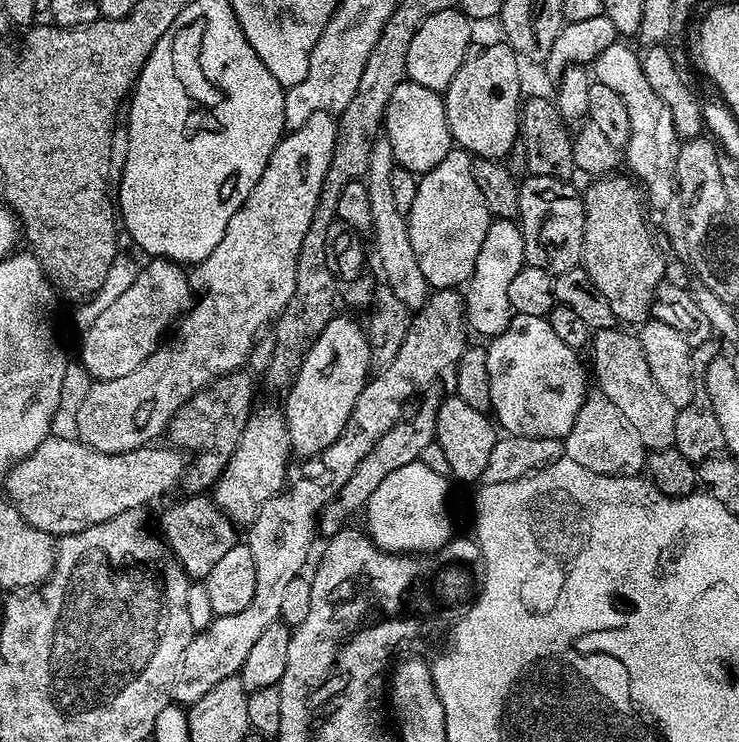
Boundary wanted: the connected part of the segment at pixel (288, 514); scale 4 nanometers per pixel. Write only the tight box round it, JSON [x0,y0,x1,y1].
[172,288,466,705]

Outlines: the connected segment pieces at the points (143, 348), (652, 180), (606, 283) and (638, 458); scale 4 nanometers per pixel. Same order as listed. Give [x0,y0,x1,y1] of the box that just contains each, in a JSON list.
[[78,258,189,381],[594,43,688,254],[582,174,666,326],[563,394,646,476]]

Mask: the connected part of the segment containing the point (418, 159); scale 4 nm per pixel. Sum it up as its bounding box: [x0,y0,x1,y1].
[382,78,454,174]

